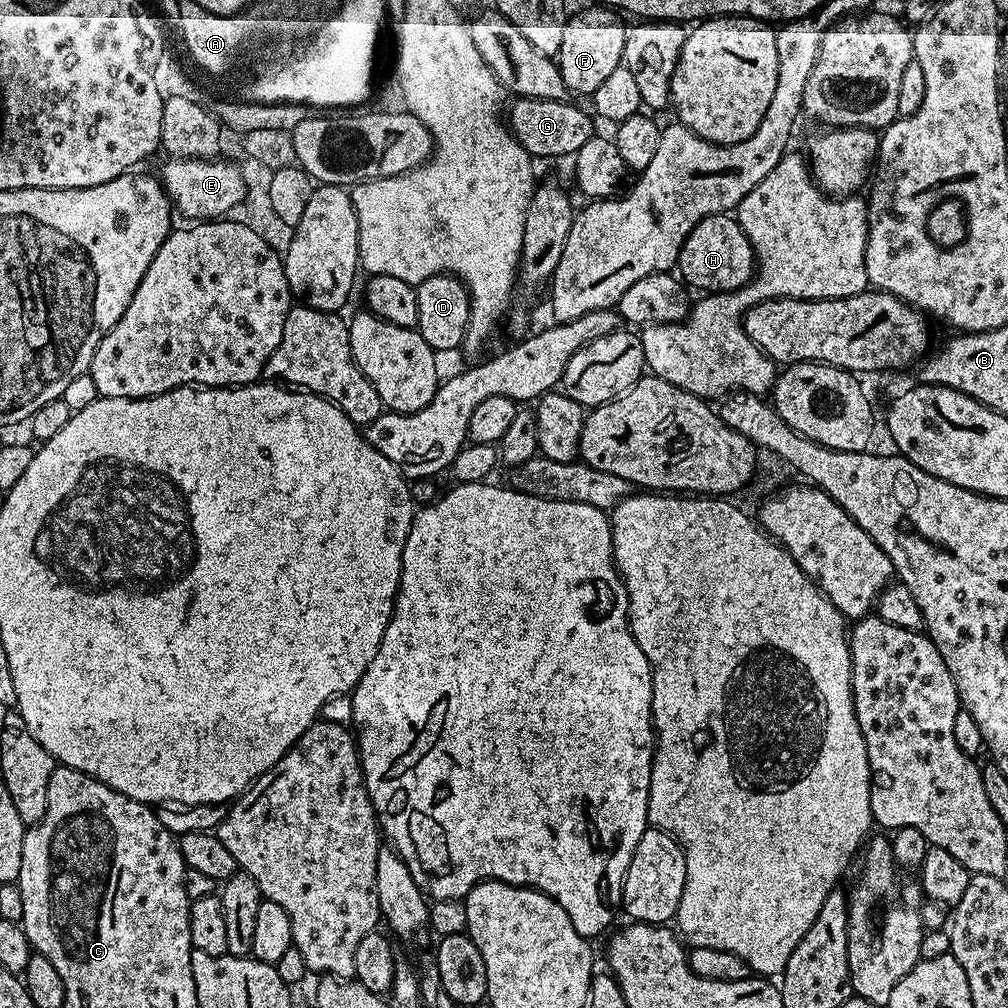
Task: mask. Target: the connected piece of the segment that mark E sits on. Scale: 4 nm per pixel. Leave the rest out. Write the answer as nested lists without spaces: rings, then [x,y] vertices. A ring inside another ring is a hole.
[[[223,158],[215,159],[169,159],[164,168],[162,183],[168,194],[171,207],[177,213],[189,216],[192,222],[207,222],[213,218],[224,218],[231,208],[244,200],[244,176]]]

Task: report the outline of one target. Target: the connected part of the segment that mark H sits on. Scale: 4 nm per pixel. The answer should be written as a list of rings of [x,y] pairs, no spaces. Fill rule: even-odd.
[[[723,214],[707,216],[698,222],[689,232],[680,250],[678,261],[678,275],[689,289],[704,288],[705,293],[731,292],[744,287],[754,275],[754,257],[752,243],[746,238],[746,234],[740,229],[740,224],[731,215]]]

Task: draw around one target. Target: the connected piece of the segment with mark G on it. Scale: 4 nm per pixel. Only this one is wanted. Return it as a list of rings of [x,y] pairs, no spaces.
[[[521,96],[511,102],[512,109],[509,112],[507,109],[506,123],[512,137],[533,158],[539,158],[539,156],[575,157],[576,152],[582,150],[582,145],[590,142],[590,138],[597,135],[597,121],[591,115],[588,117],[578,105],[568,100],[539,100]]]

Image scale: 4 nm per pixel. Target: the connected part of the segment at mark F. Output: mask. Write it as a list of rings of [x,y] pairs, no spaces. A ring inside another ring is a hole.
[[[607,6],[584,8],[580,13],[569,15],[562,30],[562,46],[558,53],[558,63],[562,82],[566,82],[569,93],[576,92],[584,98],[591,97],[598,86],[616,68],[621,67],[626,42],[626,24],[620,21],[621,13]]]

